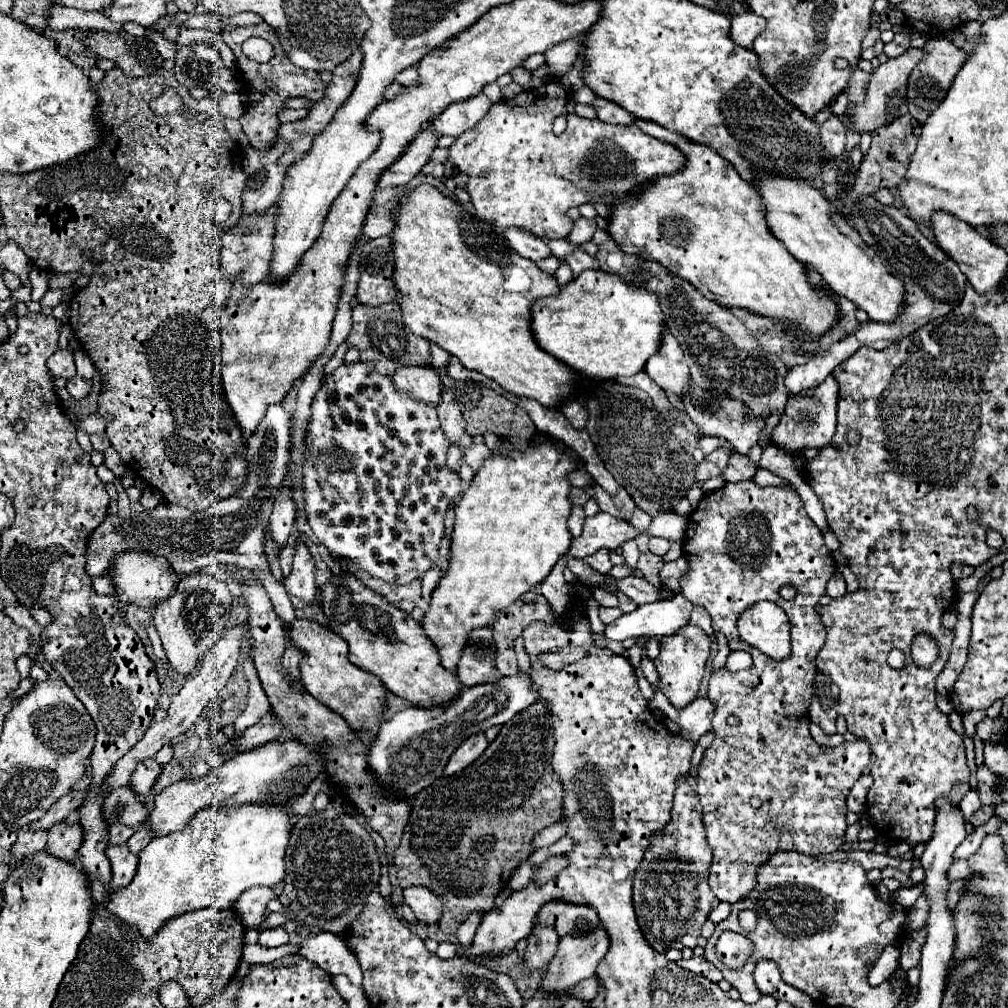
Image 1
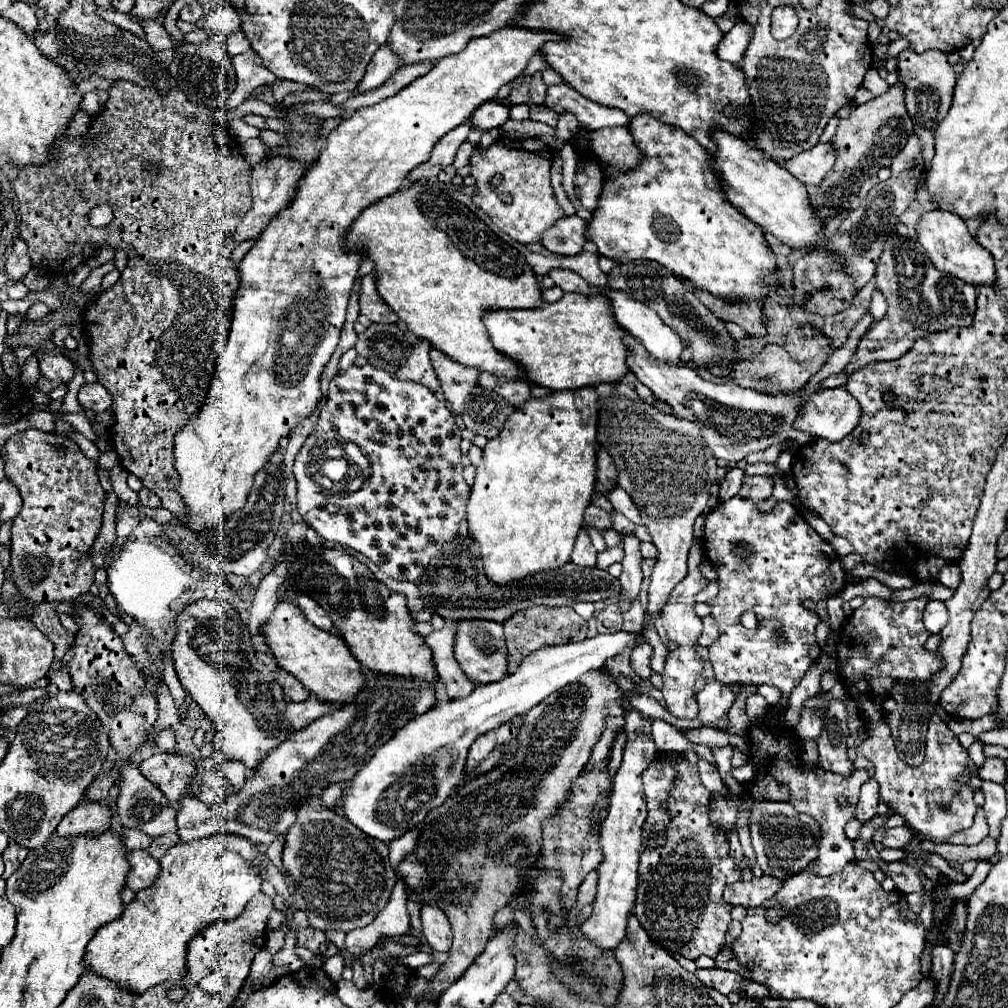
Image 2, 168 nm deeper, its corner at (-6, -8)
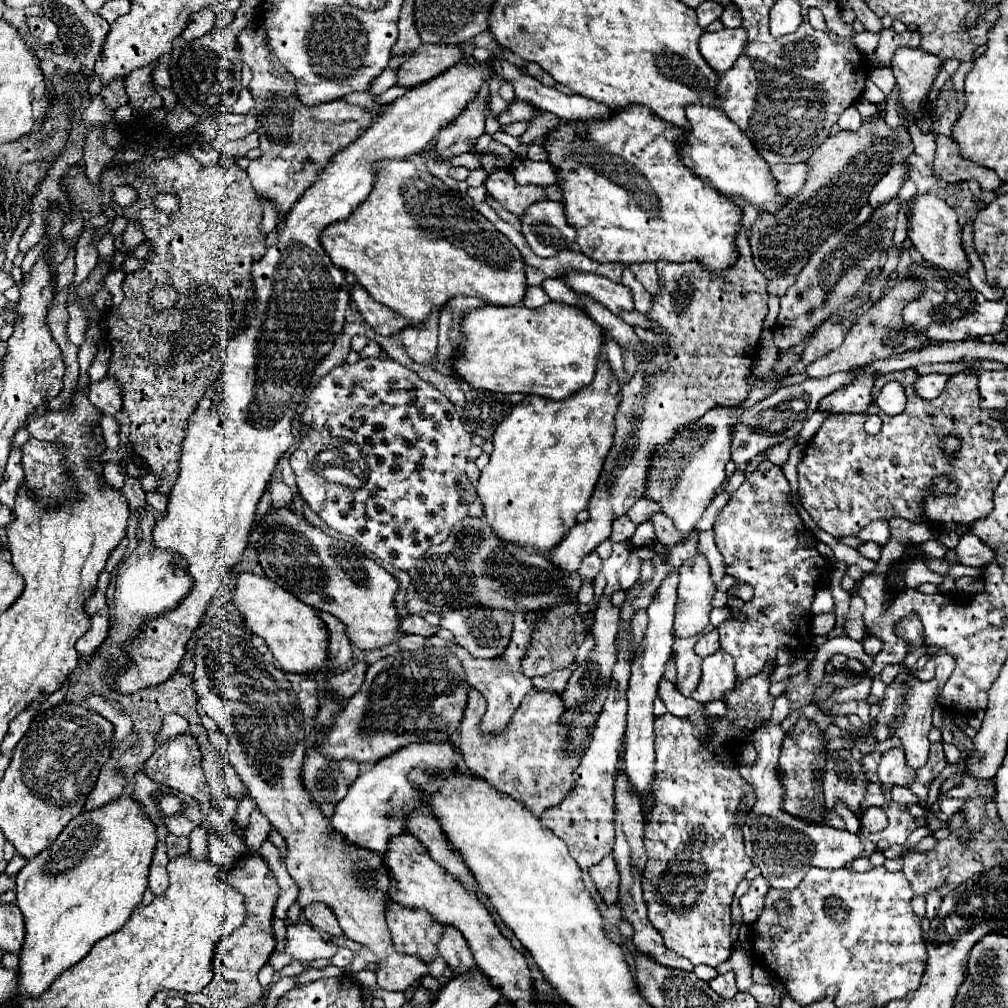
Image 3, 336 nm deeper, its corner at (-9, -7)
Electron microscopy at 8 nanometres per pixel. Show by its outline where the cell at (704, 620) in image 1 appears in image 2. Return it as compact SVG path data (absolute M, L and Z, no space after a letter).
M703 617L703 633L699 637L701 647L709 647L717 639L717 623L711 617Z

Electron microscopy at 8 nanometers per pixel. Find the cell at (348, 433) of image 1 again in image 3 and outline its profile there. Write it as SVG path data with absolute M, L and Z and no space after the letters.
M360 358L354 364L342 364L342 366L332 368L316 384L312 394L308 396L308 402L306 402L306 408L304 408L300 420L304 420L302 428L300 428L300 442L288 458L288 462L296 474L296 486L298 486L300 496L332 530L352 536L358 544L362 544L376 558L390 562L392 566L396 566L400 570L410 572L416 568L416 560L432 544L444 542L448 538L452 526L468 514L468 506L476 498L476 490L466 476L466 460L468 460L468 450L472 446L472 442L470 442L472 436L464 430L454 404L448 398L444 398L444 394L440 394L440 390L436 390L428 382L420 380L416 372L408 370L406 366L400 366L396 360L392 360L392 358L386 358L386 360L384 358Z

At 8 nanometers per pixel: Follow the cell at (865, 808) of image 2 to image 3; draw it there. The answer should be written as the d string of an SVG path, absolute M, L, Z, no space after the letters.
M870 806L864 810L864 816L862 816L862 826L868 830L868 832L880 832L888 826L888 816L884 814L882 808L876 808L876 806Z

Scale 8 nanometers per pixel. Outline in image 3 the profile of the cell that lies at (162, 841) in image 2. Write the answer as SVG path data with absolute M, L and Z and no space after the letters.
M174 834L166 836L166 846L168 846L168 858L176 858L176 856L184 856L188 854L188 838L178 838Z

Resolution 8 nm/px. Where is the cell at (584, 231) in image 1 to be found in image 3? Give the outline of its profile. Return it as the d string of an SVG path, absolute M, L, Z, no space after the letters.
M544 200L532 204L520 218L520 232L536 256L548 258L566 250L576 240L576 230L566 222L560 202Z

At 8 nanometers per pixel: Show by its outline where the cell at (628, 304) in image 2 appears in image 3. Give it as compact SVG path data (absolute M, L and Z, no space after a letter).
M564 270L562 278L570 290L574 290L576 294L590 296L592 300L606 306L612 314L634 310L632 292L624 284L610 282L608 278L598 276L598 274L588 274L588 272L580 274L576 270Z

